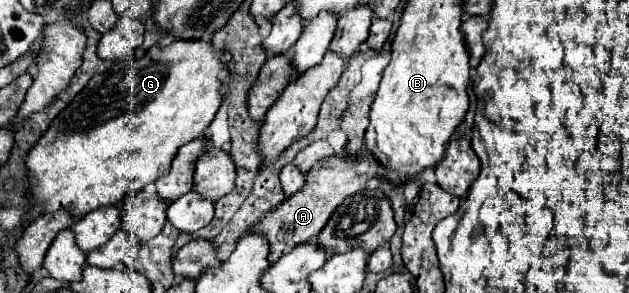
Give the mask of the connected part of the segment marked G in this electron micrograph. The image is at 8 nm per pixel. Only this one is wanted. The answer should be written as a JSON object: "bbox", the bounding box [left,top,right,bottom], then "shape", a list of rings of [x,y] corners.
{"bbox":[26,40,228,216],"shape":[[[174,40],[166,48],[152,46],[140,60],[132,60],[130,64],[126,64],[122,68],[122,72],[120,72],[120,66],[114,66],[108,72],[94,76],[94,80],[90,80],[90,84],[66,106],[66,110],[60,112],[60,116],[50,124],[50,128],[44,132],[44,136],[38,140],[38,144],[26,156],[26,166],[32,172],[32,176],[38,180],[38,184],[32,188],[32,194],[34,194],[36,202],[42,202],[42,200],[46,202],[44,212],[56,212],[58,208],[72,208],[74,216],[84,216],[84,214],[88,214],[88,212],[92,212],[96,208],[114,206],[114,204],[122,202],[122,198],[140,192],[146,184],[156,182],[160,176],[170,172],[170,164],[172,164],[172,160],[176,156],[176,150],[182,144],[188,144],[190,140],[196,140],[196,138],[204,136],[204,130],[210,126],[210,122],[214,120],[218,108],[222,106],[222,84],[224,82],[218,78],[218,74],[228,72],[228,64],[222,62],[224,54],[226,54],[224,50],[218,50],[212,42],[206,42],[206,40]]]}

